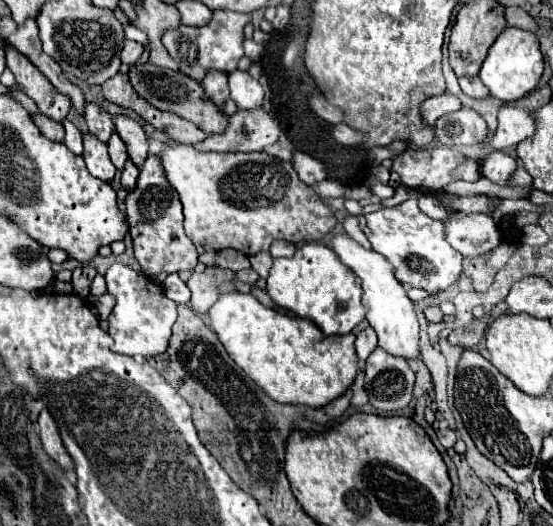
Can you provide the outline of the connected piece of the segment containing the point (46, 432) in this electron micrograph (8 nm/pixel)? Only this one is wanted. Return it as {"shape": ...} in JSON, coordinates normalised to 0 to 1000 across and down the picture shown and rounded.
{"shape":[[[78,778],[71,789],[71,812],[74,812],[74,838],[78,838],[78,854],[118,892],[132,892],[132,873],[121,861],[121,854],[114,850],[114,835],[107,827],[107,812],[99,804],[99,797],[92,793],[89,778]]]}

